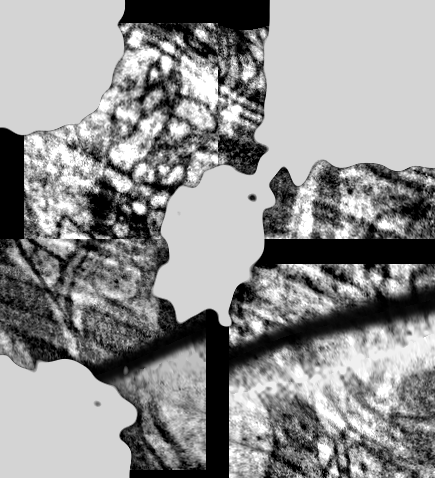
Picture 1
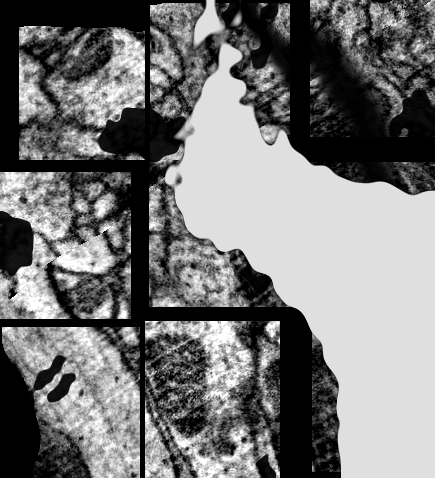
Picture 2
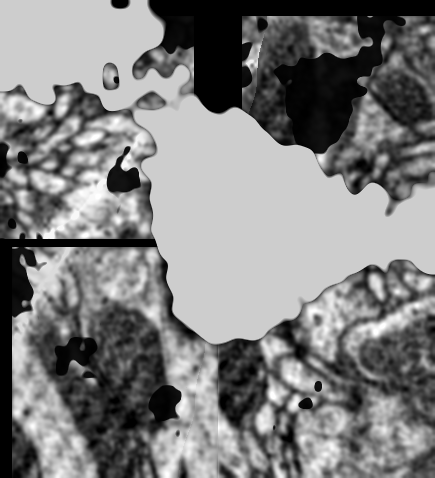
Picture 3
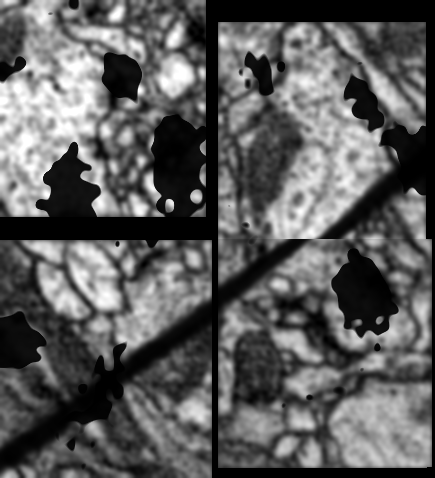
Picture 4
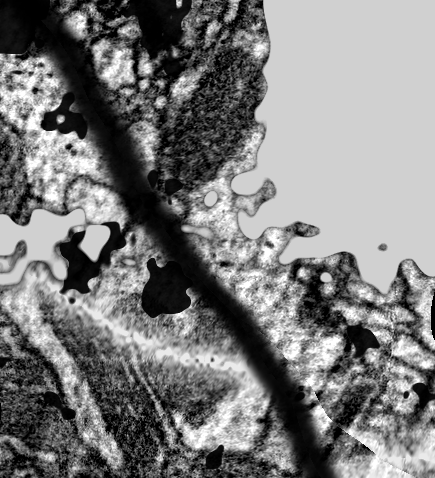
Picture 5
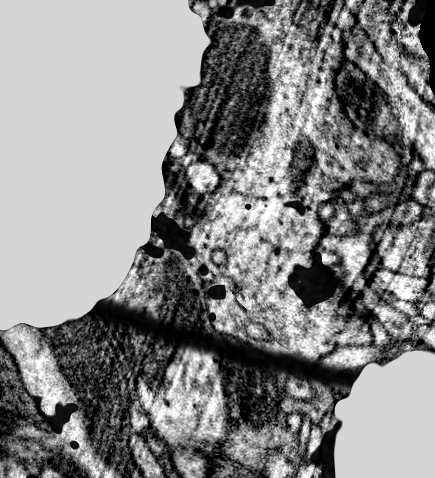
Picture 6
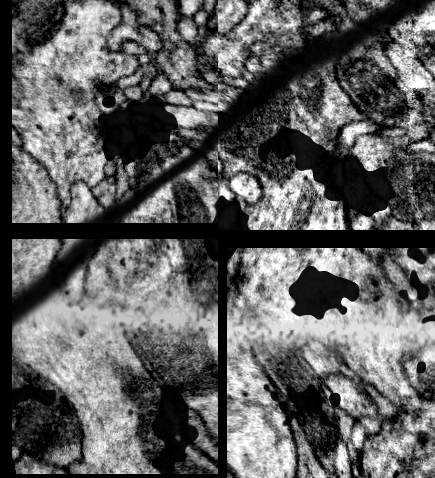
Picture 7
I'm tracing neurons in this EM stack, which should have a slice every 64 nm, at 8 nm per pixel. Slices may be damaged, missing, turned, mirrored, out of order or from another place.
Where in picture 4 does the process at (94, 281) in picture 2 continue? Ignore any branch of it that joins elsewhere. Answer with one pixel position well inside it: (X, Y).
(53, 284)

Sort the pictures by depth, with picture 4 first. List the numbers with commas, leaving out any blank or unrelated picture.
4, 5, 6, 1, 3, 7, 2

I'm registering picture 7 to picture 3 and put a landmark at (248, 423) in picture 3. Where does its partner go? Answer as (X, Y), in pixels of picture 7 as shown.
(328, 454)

